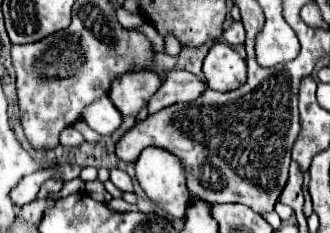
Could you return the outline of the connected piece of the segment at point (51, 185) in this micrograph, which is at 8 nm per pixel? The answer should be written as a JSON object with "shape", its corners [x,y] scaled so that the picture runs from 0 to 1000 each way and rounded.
{"shape":[[[145,773],[145,781],[127,790],[127,807],[121,807],[121,824],[115,824],[109,850],[145,850],[152,833],[182,824],[182,807],[188,807],[188,781],[182,773]]]}

